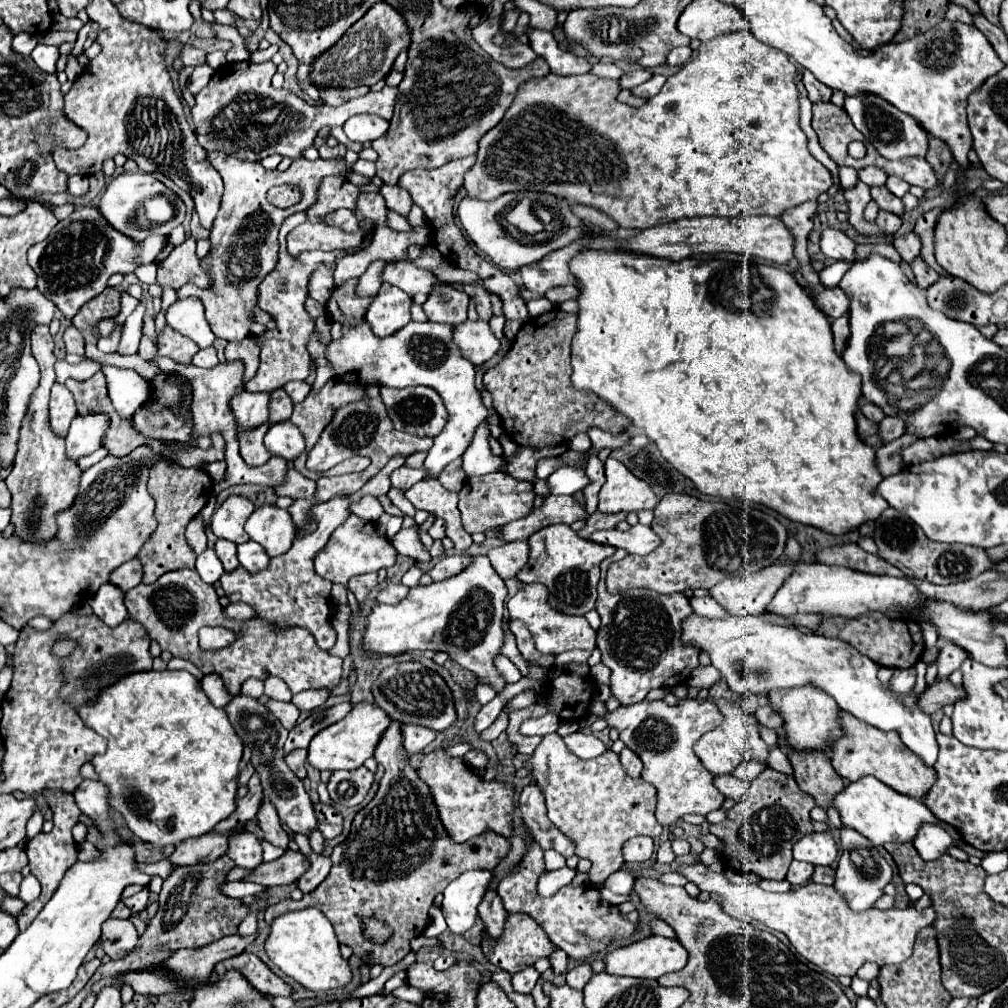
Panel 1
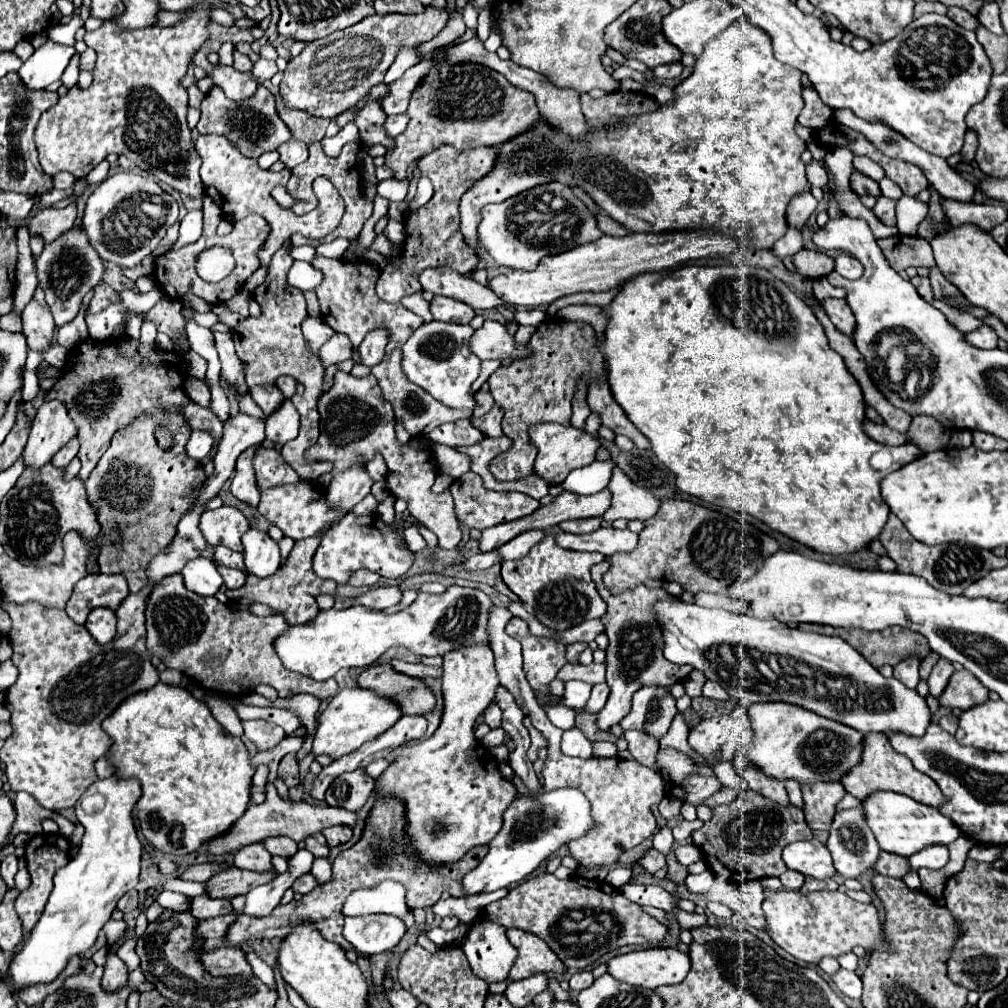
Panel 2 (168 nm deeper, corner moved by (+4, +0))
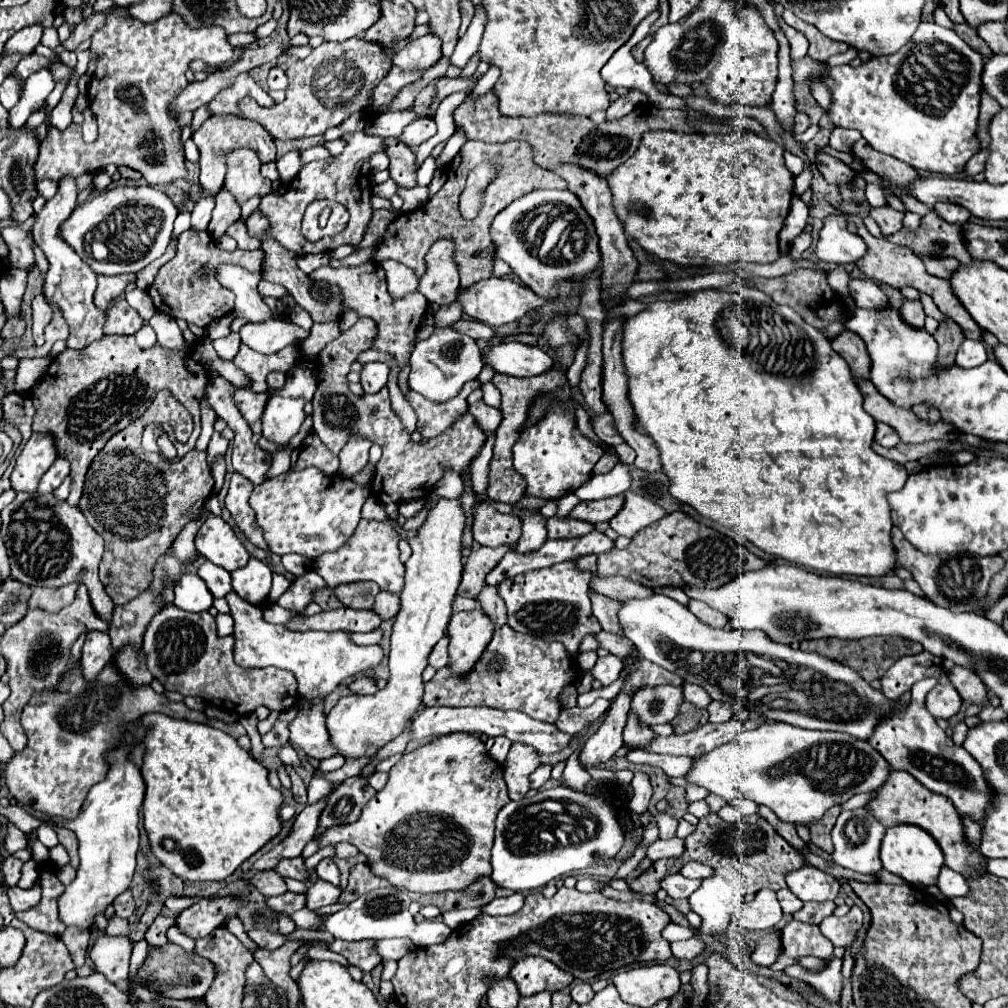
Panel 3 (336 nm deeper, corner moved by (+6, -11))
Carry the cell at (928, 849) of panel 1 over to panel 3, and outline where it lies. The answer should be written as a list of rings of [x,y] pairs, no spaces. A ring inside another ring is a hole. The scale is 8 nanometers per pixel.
[[[942,868],[940,870],[940,880],[938,880],[938,890],[942,892],[942,896],[950,902],[950,898],[962,898],[962,896],[966,896],[968,894],[968,884],[966,884],[966,880],[960,876],[960,874],[956,874],[956,872],[952,872],[950,868]]]

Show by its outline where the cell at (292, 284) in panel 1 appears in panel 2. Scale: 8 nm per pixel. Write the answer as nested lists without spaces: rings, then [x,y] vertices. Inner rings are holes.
[[[284,243],[272,257],[270,265],[268,265],[268,275],[264,279],[262,285],[258,285],[252,293],[254,301],[262,307],[262,317],[260,319],[246,319],[242,321],[234,331],[234,343],[236,343],[236,355],[246,363],[246,383],[248,387],[262,384],[274,384],[276,379],[281,375],[292,375],[296,381],[300,381],[306,391],[302,395],[296,395],[292,399],[294,407],[300,413],[300,435],[294,441],[288,441],[282,447],[282,457],[286,459],[286,463],[296,469],[296,473],[304,479],[304,481],[314,481],[320,475],[332,471],[334,463],[326,461],[326,463],[314,463],[310,465],[308,461],[304,461],[304,451],[316,443],[318,439],[318,421],[320,421],[320,413],[318,413],[318,399],[324,393],[324,367],[322,363],[306,349],[302,331],[300,331],[300,323],[308,317],[306,313],[306,301],[300,289],[292,287],[286,279],[294,259],[290,255],[292,245]]]

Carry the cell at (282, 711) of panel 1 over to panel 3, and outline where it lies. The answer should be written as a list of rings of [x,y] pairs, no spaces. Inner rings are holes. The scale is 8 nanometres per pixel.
[[[314,698],[308,702],[310,706],[302,708],[302,700],[300,700],[298,714],[290,722],[290,742],[300,746],[308,756],[316,760],[324,760],[338,754],[338,750],[330,742],[330,734],[326,728],[324,698]]]

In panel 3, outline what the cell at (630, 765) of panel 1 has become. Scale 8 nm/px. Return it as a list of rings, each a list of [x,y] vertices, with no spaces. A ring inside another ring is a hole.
[[[630,710],[628,712],[628,722],[626,722],[626,728],[624,728],[624,742],[626,744],[648,744],[648,740],[652,740],[652,736],[656,736],[648,724],[640,722],[638,716]]]

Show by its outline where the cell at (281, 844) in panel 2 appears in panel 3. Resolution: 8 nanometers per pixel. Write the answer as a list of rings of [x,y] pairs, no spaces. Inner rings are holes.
[[[288,858],[288,860],[282,860],[278,866],[276,866],[276,872],[284,878],[294,878],[294,880],[300,880],[300,882],[306,882],[308,880],[308,872],[306,872],[306,866],[304,866],[304,858]]]

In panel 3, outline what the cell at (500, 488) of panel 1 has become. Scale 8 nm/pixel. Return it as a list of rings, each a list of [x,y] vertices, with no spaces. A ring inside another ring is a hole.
[[[484,502],[476,508],[472,536],[482,546],[508,546],[516,550],[516,544],[520,540],[520,518],[516,514],[502,514],[494,506]]]

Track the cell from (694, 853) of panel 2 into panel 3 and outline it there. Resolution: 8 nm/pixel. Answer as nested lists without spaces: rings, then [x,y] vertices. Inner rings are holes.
[[[688,862],[688,864],[684,864],[684,868],[680,870],[680,874],[686,876],[686,878],[704,880],[704,878],[710,878],[714,874],[714,870],[708,868],[706,864],[700,864],[700,862]]]

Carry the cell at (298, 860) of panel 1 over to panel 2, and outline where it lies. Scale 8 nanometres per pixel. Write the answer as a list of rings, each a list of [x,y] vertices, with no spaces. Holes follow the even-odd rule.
[[[232,867],[228,871],[218,873],[216,877],[212,877],[206,887],[208,887],[208,895],[210,897],[224,897],[224,899],[232,899],[234,895],[246,895],[250,889],[254,889],[256,885],[264,885],[270,883],[276,877],[274,871],[268,873],[258,873],[258,871],[246,871],[246,869],[238,869]]]

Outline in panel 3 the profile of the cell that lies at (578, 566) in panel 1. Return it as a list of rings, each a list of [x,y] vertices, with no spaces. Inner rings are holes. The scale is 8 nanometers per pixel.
[[[560,562],[550,568],[504,580],[498,584],[498,590],[508,606],[508,626],[542,640],[562,642],[570,654],[578,654],[584,636],[602,632],[602,626],[592,616],[588,584],[588,572],[580,572],[572,562]]]

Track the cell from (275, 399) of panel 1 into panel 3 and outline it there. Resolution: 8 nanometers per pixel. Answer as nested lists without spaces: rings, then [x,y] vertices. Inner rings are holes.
[[[238,388],[234,392],[234,402],[236,402],[236,408],[240,410],[240,414],[244,416],[246,422],[254,422],[254,420],[260,420],[262,412],[264,412],[264,404],[268,400],[268,394],[262,392],[254,392],[254,390],[248,390],[248,388]]]

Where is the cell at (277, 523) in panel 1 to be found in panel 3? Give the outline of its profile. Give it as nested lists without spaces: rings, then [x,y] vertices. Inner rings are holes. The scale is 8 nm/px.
[[[250,558],[244,568],[232,572],[232,590],[254,606],[266,604],[270,586],[272,586],[272,572],[264,562],[256,558]]]

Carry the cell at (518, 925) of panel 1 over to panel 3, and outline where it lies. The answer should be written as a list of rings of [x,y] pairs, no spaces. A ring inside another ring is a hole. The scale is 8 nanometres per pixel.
[[[526,956],[518,960],[508,976],[514,980],[520,996],[534,996],[544,990],[554,994],[558,990],[568,988],[574,980],[568,972],[560,970],[550,960],[538,956]]]

